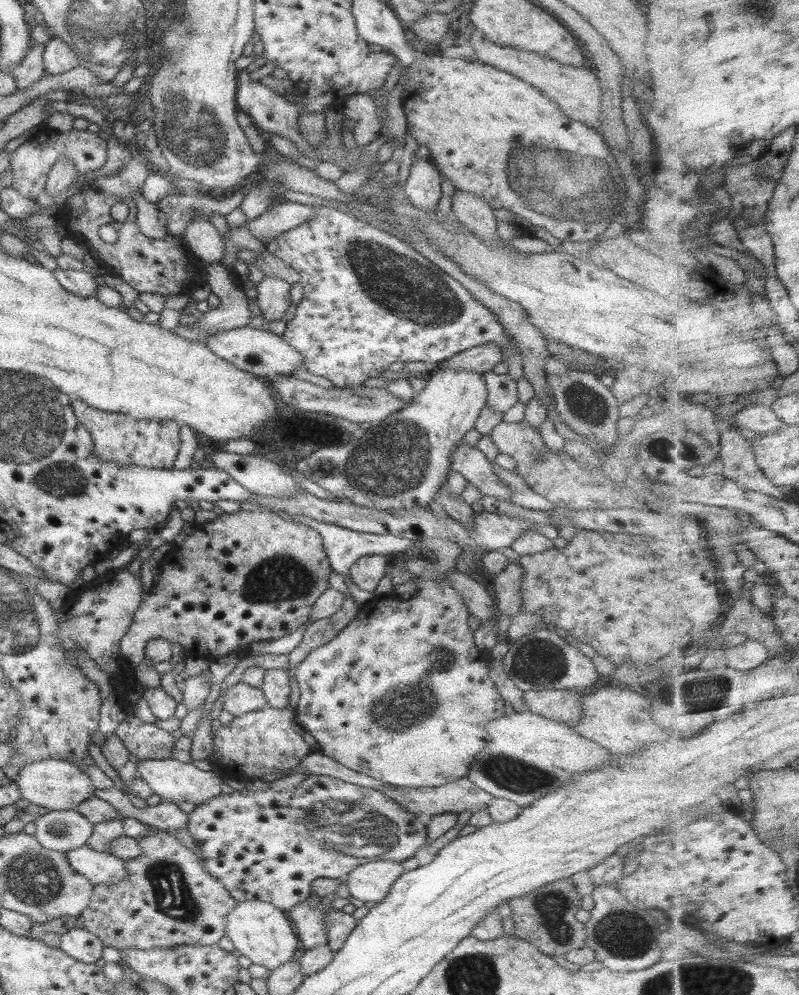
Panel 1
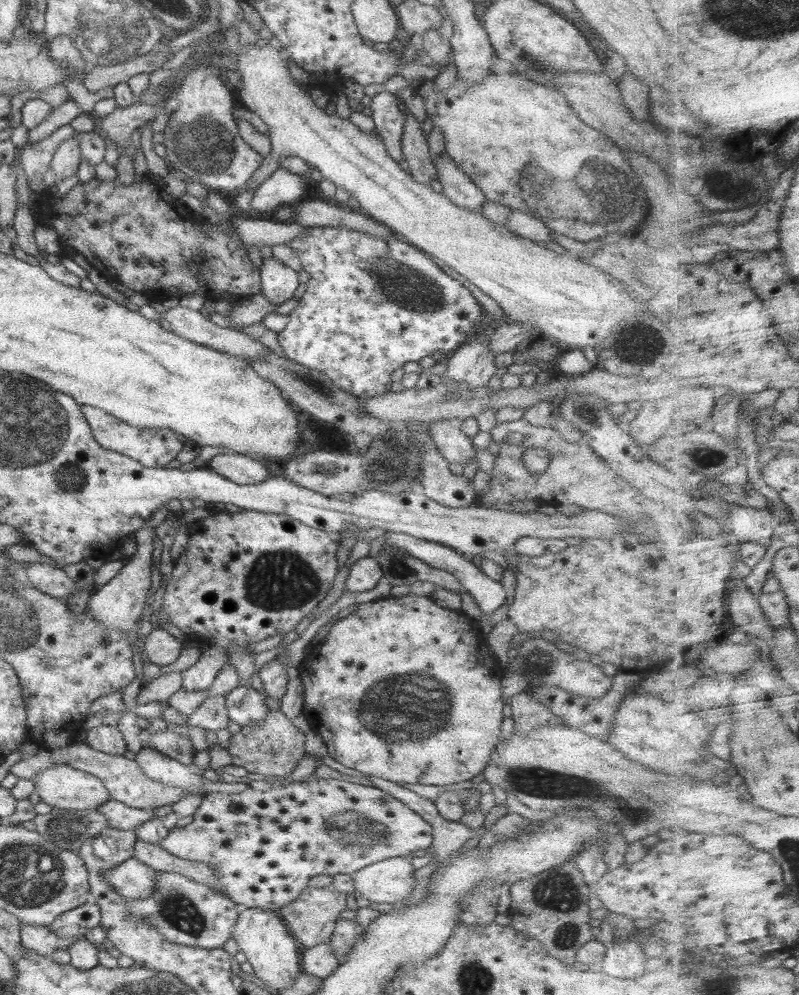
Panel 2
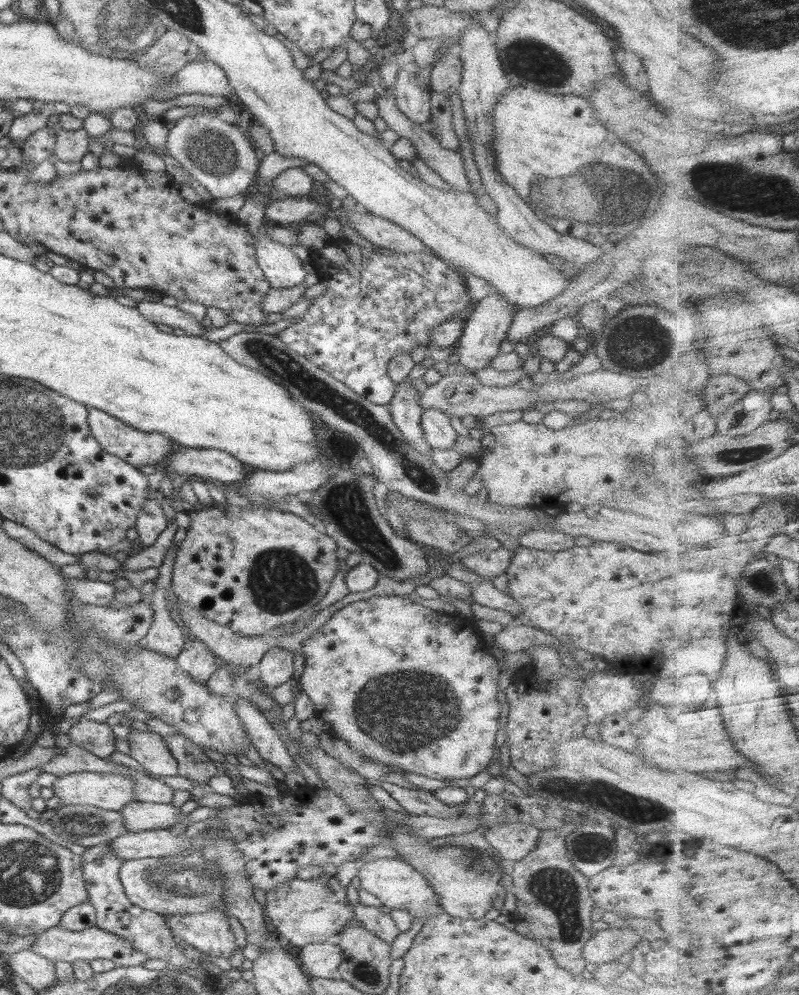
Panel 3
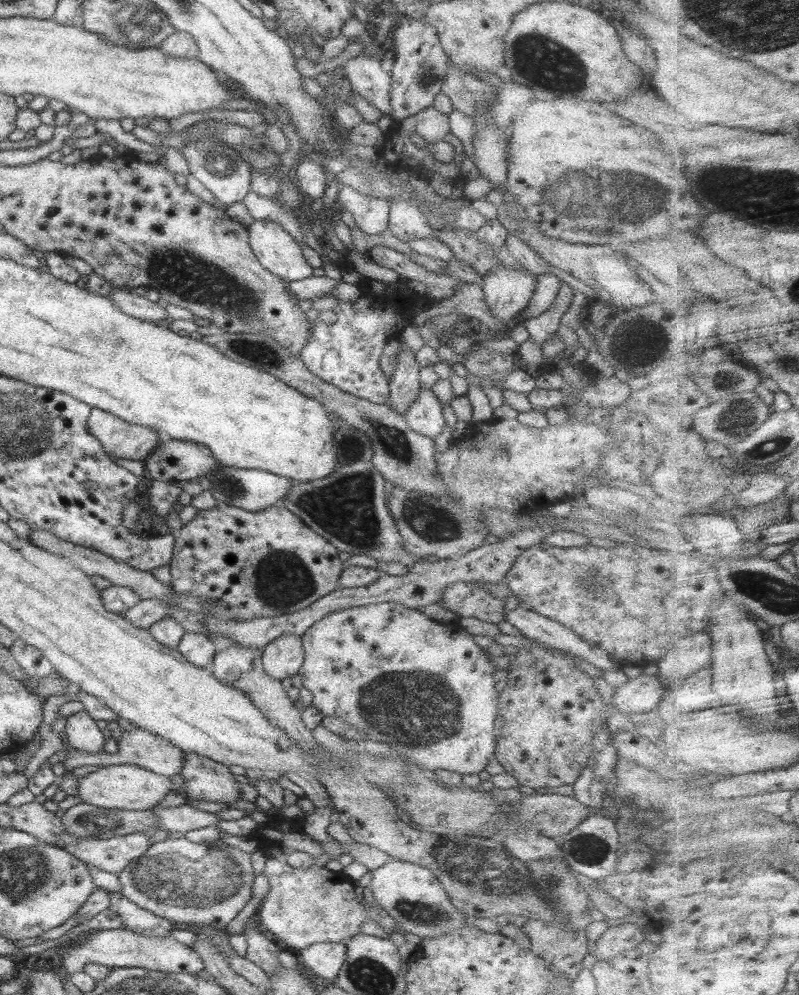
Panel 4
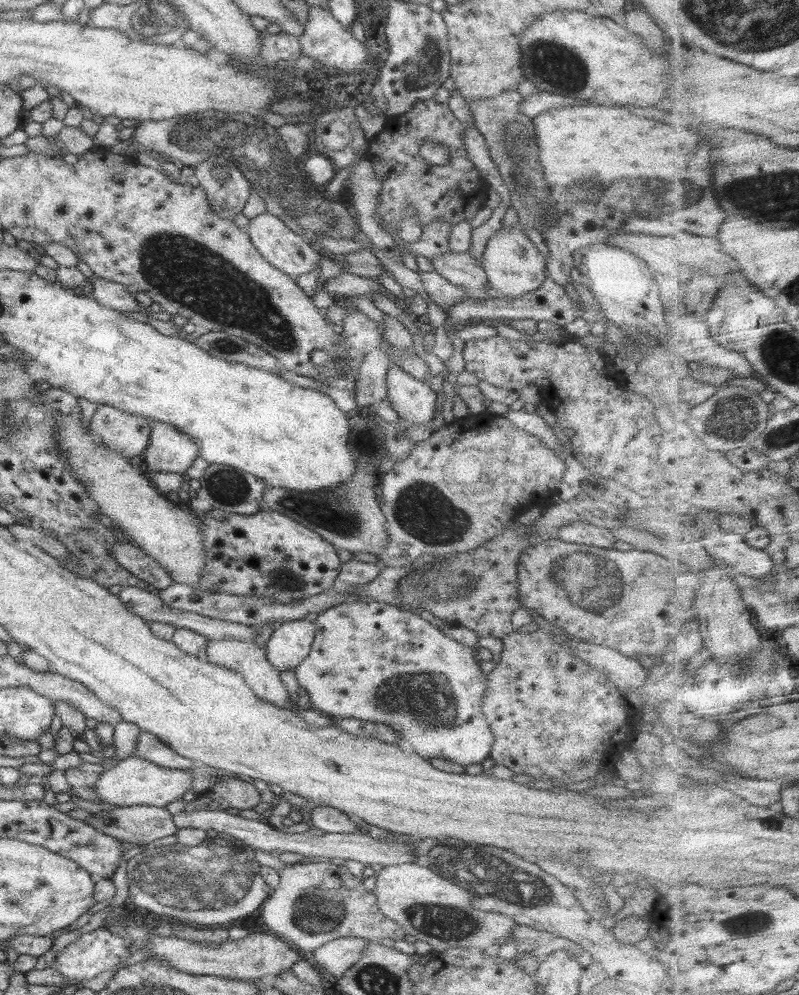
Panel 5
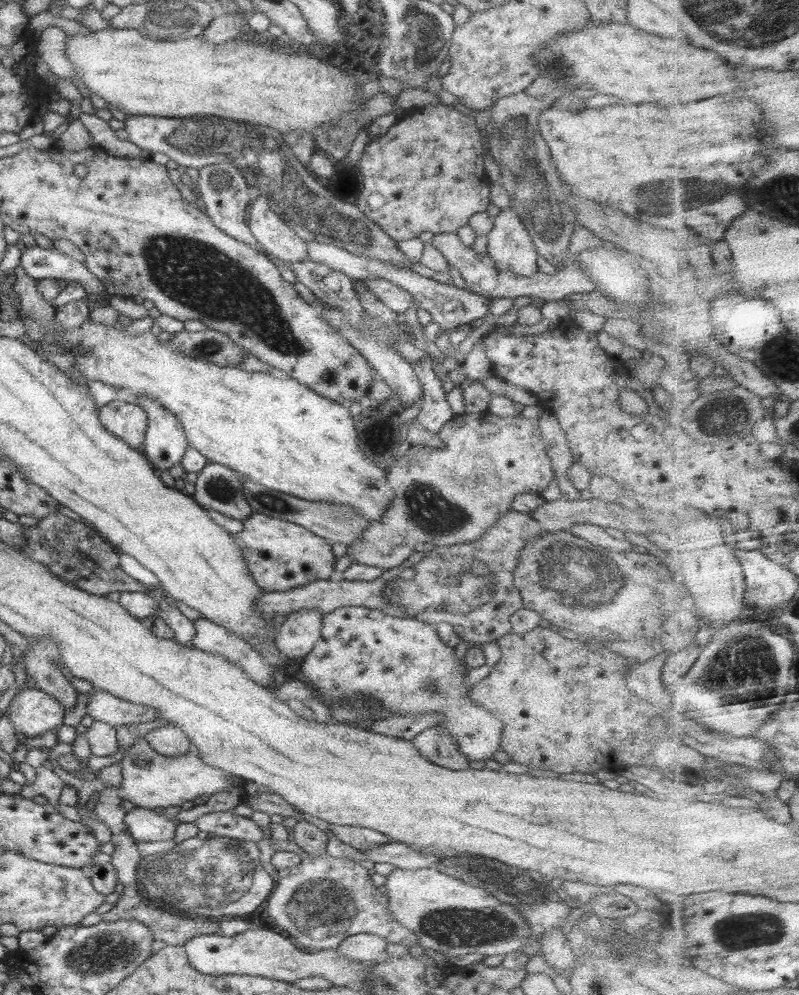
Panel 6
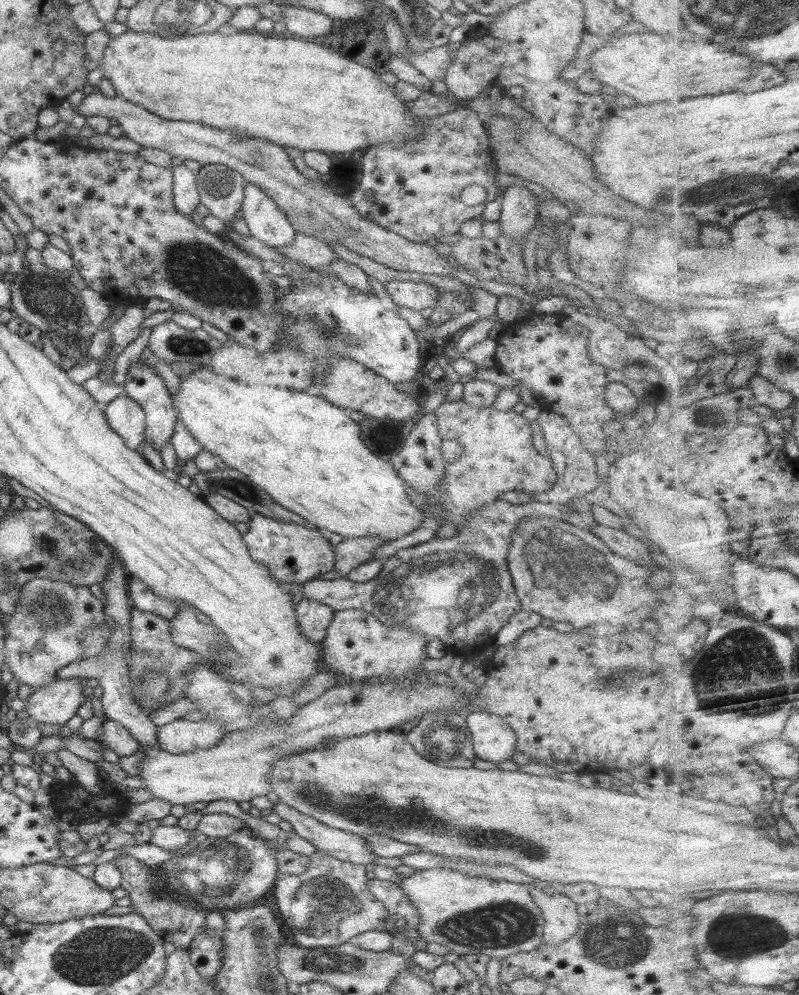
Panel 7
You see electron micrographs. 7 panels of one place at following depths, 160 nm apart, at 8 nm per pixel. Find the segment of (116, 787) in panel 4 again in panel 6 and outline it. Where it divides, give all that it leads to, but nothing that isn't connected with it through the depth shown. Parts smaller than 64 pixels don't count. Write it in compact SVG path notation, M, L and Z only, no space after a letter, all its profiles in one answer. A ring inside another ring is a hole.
M138 738L134 746L124 754L121 761L120 774L122 783L119 785L124 800L130 801L135 807L144 809L180 807L183 803L200 797L210 797L222 792L234 784L229 780L229 773L208 766L200 760L196 751L192 750L184 756L168 758L152 750L144 738Z

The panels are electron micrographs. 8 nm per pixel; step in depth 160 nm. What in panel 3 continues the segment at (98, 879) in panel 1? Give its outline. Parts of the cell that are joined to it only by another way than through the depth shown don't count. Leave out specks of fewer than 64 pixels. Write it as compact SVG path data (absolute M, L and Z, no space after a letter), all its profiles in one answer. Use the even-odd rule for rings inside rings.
M192 851L186 856L168 855L126 860L120 868L119 878L130 902L147 911L164 915L197 914L211 908L221 910L228 917L238 948L244 948L248 944L244 927L225 907L223 892L226 892L226 878L222 878L216 864L210 868L207 862L202 860L200 851Z

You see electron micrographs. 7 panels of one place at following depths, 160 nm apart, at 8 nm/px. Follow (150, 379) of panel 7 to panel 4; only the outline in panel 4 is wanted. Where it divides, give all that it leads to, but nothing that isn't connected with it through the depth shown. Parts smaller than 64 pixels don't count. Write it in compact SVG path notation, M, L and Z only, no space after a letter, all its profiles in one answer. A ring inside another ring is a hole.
M168 439L156 445L152 452L144 459L146 476L151 480L180 481L196 480L200 475L208 476L219 462L213 457L211 450L203 444L186 440Z

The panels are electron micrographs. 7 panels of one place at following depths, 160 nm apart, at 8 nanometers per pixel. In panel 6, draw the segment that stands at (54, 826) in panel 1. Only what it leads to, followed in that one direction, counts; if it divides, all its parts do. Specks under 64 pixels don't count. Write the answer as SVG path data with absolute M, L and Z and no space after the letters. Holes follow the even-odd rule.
M140 807L125 814L124 824L135 842L172 841L177 827L164 814Z

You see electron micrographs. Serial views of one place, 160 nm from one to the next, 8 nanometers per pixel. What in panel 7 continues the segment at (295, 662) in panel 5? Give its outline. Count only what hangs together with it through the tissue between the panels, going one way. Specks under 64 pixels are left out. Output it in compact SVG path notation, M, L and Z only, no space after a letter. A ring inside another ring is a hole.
M308 598L302 599L295 606L298 628L306 638L320 644L326 636L328 625L334 618L334 611L327 604Z

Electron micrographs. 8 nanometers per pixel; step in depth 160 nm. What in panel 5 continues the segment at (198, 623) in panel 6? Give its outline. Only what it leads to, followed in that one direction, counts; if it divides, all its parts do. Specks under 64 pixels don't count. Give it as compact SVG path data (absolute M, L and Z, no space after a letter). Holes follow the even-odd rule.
M228 637L222 640L207 639L205 646L208 662L238 671L245 678L246 684L254 691L254 694L262 700L297 712L299 708L295 705L287 688L281 681L279 670L270 664L265 649L252 641L239 641Z

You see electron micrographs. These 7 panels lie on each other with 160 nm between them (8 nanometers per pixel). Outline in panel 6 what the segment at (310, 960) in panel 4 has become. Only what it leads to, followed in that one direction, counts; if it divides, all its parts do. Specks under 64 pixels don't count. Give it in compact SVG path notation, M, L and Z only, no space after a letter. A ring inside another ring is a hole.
M368 933L353 934L346 937L336 948L344 957L350 957L359 963L373 963L384 954L387 940Z

